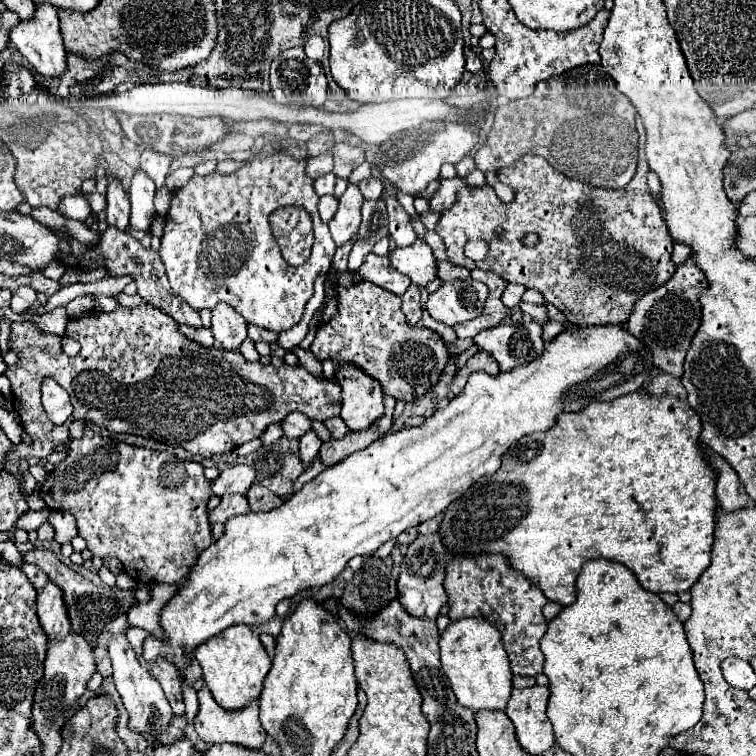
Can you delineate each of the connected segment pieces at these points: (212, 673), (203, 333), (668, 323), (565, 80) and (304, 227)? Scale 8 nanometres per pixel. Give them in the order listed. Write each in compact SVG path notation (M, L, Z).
M232 626L220 636L204 642L196 648L196 660L202 666L204 682L210 688L214 700L226 710L242 710L250 702L258 700L262 682L270 670L270 656L266 654L260 638L248 626Z
M178 326L178 332L194 342L198 342L200 346L206 346L206 348L212 348L214 346L214 338L212 338L212 332L210 328L190 328L190 326Z
M692 254L686 262L682 262L676 268L674 276L664 286L642 296L634 304L634 310L628 318L628 332L632 332L632 336L638 338L642 344L648 344L652 352L652 362L674 378L682 376L684 356L690 348L696 330L700 328L702 322L700 296L704 294L704 290L708 290L708 280L704 272L700 272L700 266L696 264Z
M600 64L578 66L562 76L536 84L530 96L496 108L488 140L474 156L476 168L496 172L522 160L526 154L536 154L546 158L556 172L572 180L598 188L626 188L638 162L634 118L636 108L616 90L612 78Z
M300 206L278 208L270 216L272 234L282 250L282 256L290 264L302 264L310 256L314 232L310 214Z

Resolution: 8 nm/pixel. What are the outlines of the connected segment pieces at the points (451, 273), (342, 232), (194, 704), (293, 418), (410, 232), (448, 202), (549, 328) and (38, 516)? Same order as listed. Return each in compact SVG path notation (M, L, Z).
M438 262L438 272L440 272L440 280L444 282L454 282L454 280L466 280L470 278L470 270L450 264L450 262Z
M348 184L348 190L340 198L340 208L338 208L336 216L328 222L328 228L330 228L330 234L336 242L336 246L344 246L346 242L352 240L352 236L356 236L358 226L360 226L362 202L364 202L364 198L362 198L358 186Z
M186 684L182 686L182 692L184 692L184 704L186 704L186 720L188 724L192 724L194 714L198 712L198 696L196 696L196 690Z
M296 412L296 414L286 416L280 422L280 426L282 426L284 438L300 438L304 432L310 430L310 420L308 416L300 416L300 412Z
M388 194L386 198L388 206L388 218L390 218L390 236L394 238L398 248L406 248L416 240L416 232L410 224L410 216L404 212L404 208L398 204L398 200Z
M458 176L452 178L452 180L442 180L440 190L436 192L436 196L430 202L432 204L432 210L434 212L444 212L444 210L452 208L454 202L456 202L456 192L460 188L464 188L464 186L468 186L466 180L464 178L458 178Z
M554 320L546 322L546 324L544 324L544 342L550 342L550 340L556 338L562 330L564 330L562 322L554 322Z
M42 508L42 510L30 510L30 512L26 512L26 514L16 522L16 528L22 528L22 530L26 530L26 532L38 530L40 524L44 524L44 522L48 520L48 514L50 514L48 508Z

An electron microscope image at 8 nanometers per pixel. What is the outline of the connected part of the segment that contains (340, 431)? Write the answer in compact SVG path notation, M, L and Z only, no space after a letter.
M332 416L332 418L324 420L324 424L332 432L332 438L344 438L348 434L348 426L344 424L344 420L340 416Z

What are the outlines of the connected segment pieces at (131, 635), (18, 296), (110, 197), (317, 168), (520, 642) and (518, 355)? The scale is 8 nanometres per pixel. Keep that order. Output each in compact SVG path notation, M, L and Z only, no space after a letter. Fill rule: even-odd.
M128 628L126 630L126 638L130 642L130 646L136 650L136 656L142 660L142 642L144 642L144 636L148 636L146 630L142 628Z
M20 286L14 294L12 294L12 310L14 312L24 312L28 310L34 302L38 300L38 294L32 286Z
M108 180L108 194L106 194L106 222L108 226L116 226L118 230L126 230L130 222L130 200L118 180Z
M324 154L324 156L316 156L316 158L308 158L308 164L306 164L306 176L316 180L324 174L328 174L330 170L334 168L334 162L332 162L332 154Z
M464 556L448 562L444 586L448 592L448 616L452 622L468 616L486 618L500 630L514 674L536 676L542 672L544 656L538 644L548 626L542 614L548 598L540 592L540 588L536 588L536 584L528 584L524 576L512 572L504 564L504 556Z
M538 322L500 324L480 332L474 338L474 344L488 352L500 364L502 372L528 364L544 352L542 326Z

